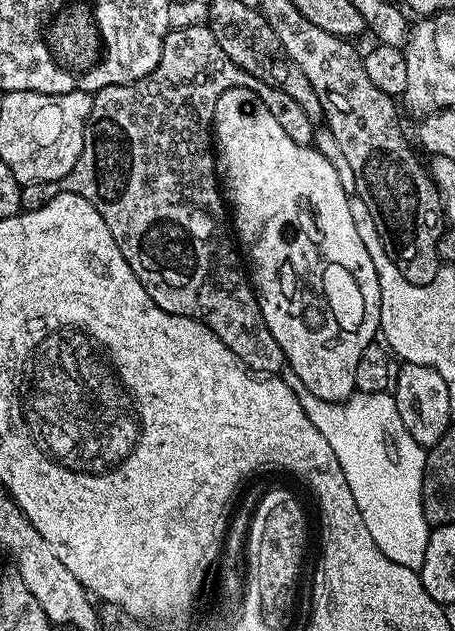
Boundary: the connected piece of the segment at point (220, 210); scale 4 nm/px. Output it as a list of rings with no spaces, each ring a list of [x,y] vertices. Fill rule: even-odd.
[[[190,25],[170,30],[169,33],[170,35],[165,39],[165,44],[161,47],[161,56],[158,57],[157,64],[145,76],[142,74],[132,81],[125,81],[129,83],[113,83],[110,87],[103,88],[98,95],[94,94],[92,96],[91,113],[85,119],[83,153],[79,153],[79,161],[75,165],[75,169],[71,169],[71,173],[66,179],[58,179],[55,183],[24,184],[21,189],[21,205],[25,211],[34,211],[42,207],[47,201],[51,201],[61,191],[74,191],[77,195],[87,197],[87,201],[91,201],[91,205],[95,205],[95,209],[99,209],[103,221],[107,221],[107,225],[111,229],[111,233],[115,237],[123,257],[136,275],[144,276],[146,274],[145,271],[158,275],[161,278],[162,285],[170,287],[177,294],[178,301],[185,306],[182,308],[192,315],[193,318],[206,323],[217,334],[219,341],[223,341],[223,345],[227,345],[227,349],[231,349],[231,353],[235,353],[235,357],[240,363],[245,364],[254,373],[260,373],[262,376],[269,377],[274,373],[280,372],[286,366],[285,354],[279,349],[279,341],[275,341],[271,329],[267,329],[265,318],[261,312],[261,306],[257,303],[257,293],[253,290],[250,276],[247,274],[239,255],[239,260],[237,260],[237,255],[233,252],[234,240],[231,238],[231,231],[227,226],[227,203],[223,198],[222,192],[219,190],[219,171],[215,166],[215,151],[211,146],[213,114],[215,113],[215,105],[219,101],[219,97],[223,92],[232,87],[252,88],[255,76],[249,72],[250,68],[248,66],[242,65],[229,57],[227,53],[223,53],[219,41],[215,41],[215,37],[209,31],[208,26],[201,25],[201,27],[197,27],[197,25]]]

